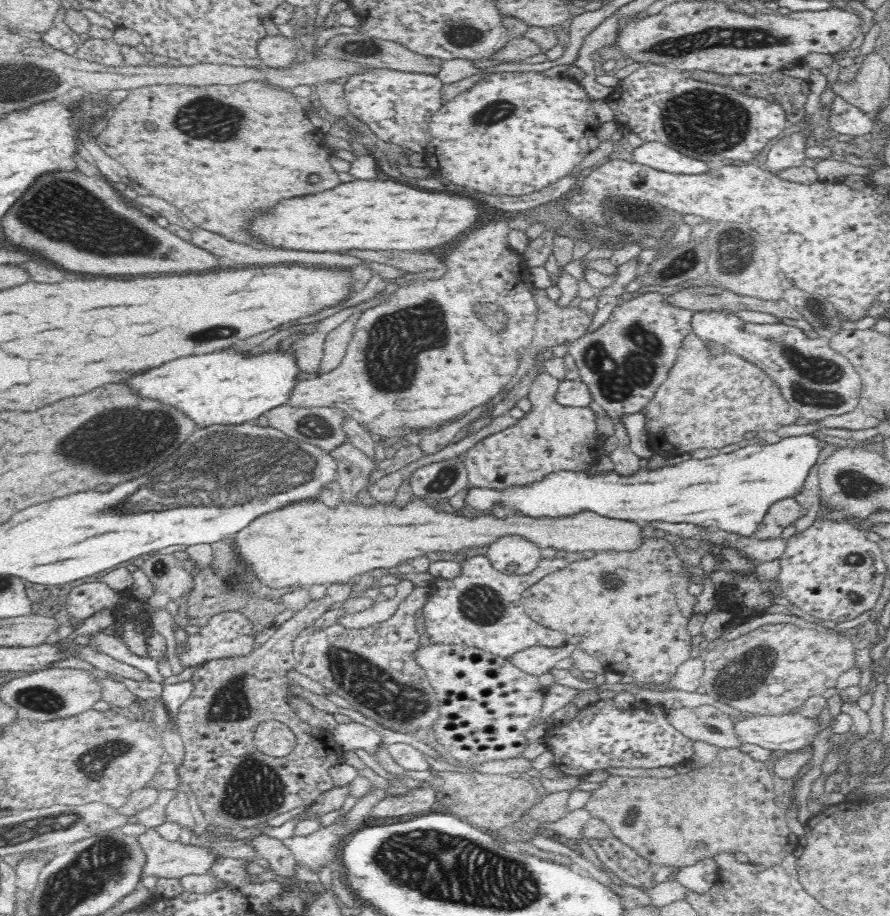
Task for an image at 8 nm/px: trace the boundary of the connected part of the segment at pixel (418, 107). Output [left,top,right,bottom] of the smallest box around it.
[344,68,442,154]

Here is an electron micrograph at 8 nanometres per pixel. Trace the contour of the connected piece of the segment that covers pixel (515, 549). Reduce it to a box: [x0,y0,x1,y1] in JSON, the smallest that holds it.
[485,534,541,576]

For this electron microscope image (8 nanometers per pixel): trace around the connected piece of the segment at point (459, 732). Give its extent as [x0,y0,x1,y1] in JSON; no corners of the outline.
[415,645,546,762]

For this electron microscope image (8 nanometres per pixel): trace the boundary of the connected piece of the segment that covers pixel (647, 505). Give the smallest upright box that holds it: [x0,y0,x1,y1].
[466,435,823,536]

